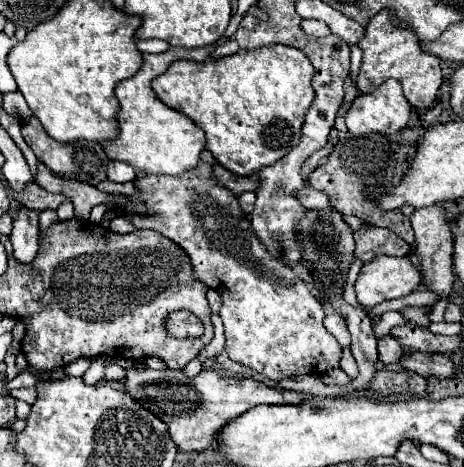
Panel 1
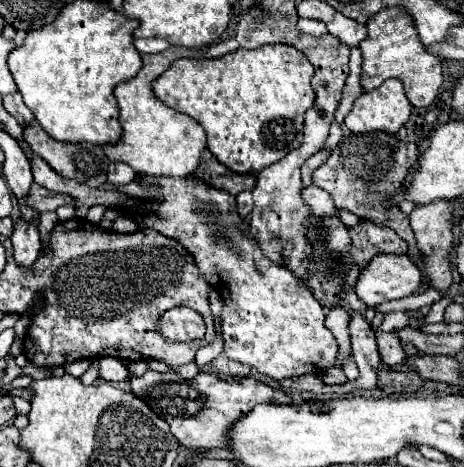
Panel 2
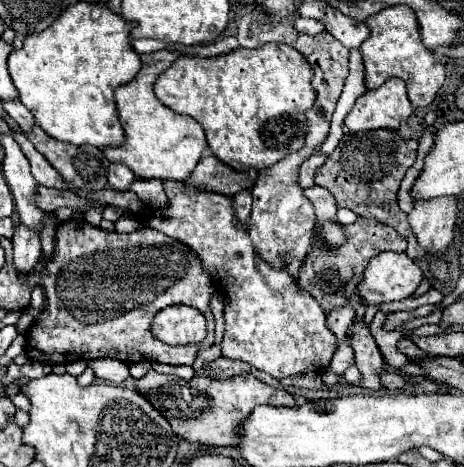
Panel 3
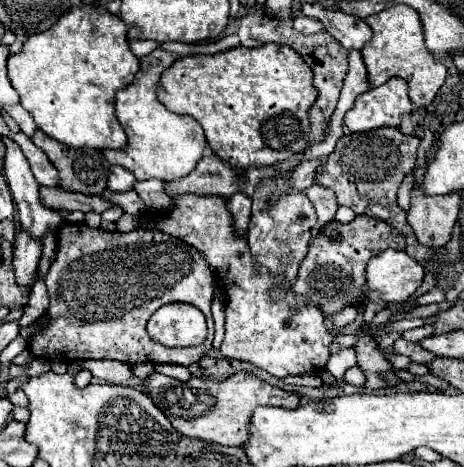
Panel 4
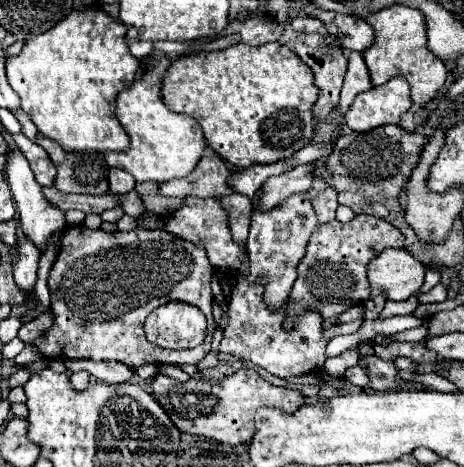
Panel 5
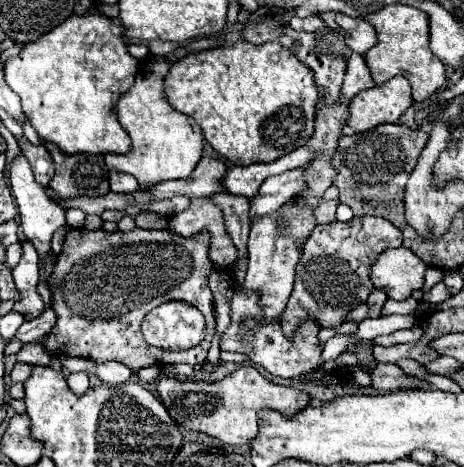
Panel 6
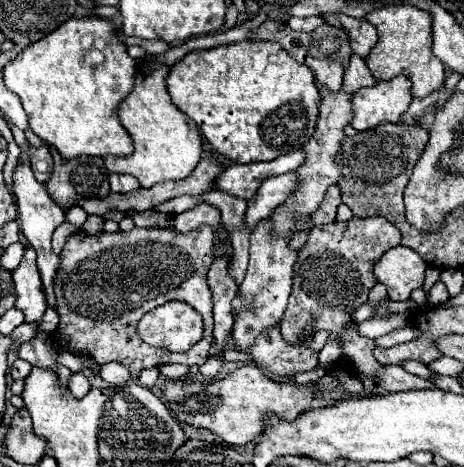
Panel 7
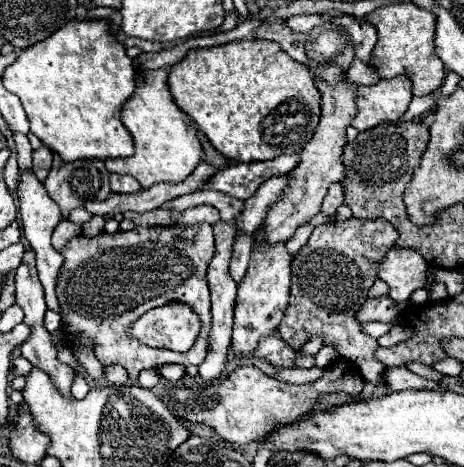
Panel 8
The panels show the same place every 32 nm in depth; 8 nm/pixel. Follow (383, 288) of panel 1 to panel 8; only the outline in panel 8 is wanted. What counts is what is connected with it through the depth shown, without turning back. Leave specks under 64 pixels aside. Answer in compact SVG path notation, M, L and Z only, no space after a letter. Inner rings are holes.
M392 248L386 252L378 278L390 286L390 298L396 302L404 302L410 294L426 284L426 260L408 248Z

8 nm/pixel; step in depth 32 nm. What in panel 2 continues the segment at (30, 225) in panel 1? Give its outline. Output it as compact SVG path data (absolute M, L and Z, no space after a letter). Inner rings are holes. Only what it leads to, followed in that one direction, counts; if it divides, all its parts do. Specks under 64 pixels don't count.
M18 218L18 222L14 224L14 232L12 232L10 240L14 246L16 264L30 268L42 250L38 224L24 224L24 220Z

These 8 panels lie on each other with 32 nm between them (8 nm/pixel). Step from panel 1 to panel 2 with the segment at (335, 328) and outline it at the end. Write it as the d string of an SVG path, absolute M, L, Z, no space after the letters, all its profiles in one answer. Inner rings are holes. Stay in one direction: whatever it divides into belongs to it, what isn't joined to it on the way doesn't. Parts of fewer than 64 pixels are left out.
M340 308L336 310L330 310L328 316L326 316L326 328L334 334L334 338L338 340L339 354L335 364L338 369L343 369L342 361L351 355L351 341L350 334L348 334L348 320L350 316Z

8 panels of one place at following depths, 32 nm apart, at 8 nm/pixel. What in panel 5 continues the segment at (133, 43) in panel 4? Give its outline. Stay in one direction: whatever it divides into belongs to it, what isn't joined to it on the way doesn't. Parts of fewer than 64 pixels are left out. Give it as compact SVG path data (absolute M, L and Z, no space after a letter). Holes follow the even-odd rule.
M129 39L128 46L131 54L138 59L148 56L153 50L153 42L150 41Z

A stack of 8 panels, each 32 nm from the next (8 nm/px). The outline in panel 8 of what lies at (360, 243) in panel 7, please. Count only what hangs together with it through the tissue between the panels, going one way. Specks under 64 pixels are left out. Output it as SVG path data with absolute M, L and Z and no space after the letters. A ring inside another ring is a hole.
M350 218L346 222L316 226L306 246L292 262L290 304L278 326L282 340L292 348L300 348L312 336L324 334L326 344L336 346L342 358L354 362L368 382L384 388L382 372L386 366L374 358L378 342L360 330L360 322L354 318L354 314L366 302L368 290L376 282L376 266L384 254L396 246L396 240L396 228L380 218Z

